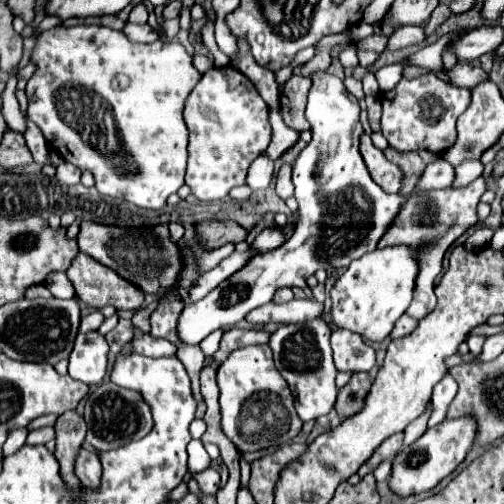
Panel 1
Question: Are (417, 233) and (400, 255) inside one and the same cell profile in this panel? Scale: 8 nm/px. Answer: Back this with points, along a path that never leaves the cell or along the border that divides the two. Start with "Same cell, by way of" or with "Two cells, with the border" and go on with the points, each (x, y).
Two cells, with the border (378, 247), (384, 248), (404, 244), (410, 247), (421, 246), (423, 249), (419, 260), (419, 275), (416, 277), (414, 296), (406, 313)

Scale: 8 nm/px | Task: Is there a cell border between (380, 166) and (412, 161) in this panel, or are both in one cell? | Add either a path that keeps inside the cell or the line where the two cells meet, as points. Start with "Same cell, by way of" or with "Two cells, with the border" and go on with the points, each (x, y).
Two cells, with the border (384, 151), (385, 156), (391, 162), (397, 164), (397, 166), (399, 166), (401, 170), (403, 170), (404, 180), (403, 187), (401, 188), (400, 193)

